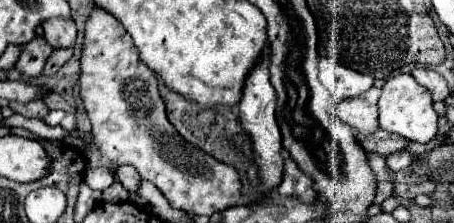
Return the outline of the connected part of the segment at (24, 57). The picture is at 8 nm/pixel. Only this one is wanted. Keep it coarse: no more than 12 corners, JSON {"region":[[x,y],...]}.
{"region":[[44,36],[24,44],[16,70],[40,76],[52,46]]}

